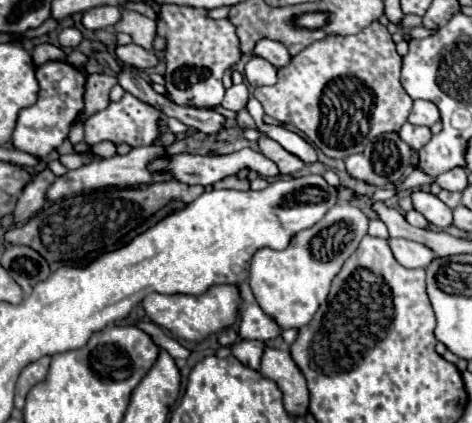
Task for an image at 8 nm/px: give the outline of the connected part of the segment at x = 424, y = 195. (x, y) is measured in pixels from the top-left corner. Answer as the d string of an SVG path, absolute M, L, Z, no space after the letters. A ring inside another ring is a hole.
M414 190L410 194L410 200L412 200L412 208L418 210L420 214L424 214L430 224L440 226L440 228L452 224L452 210L440 198L436 198L432 192Z

